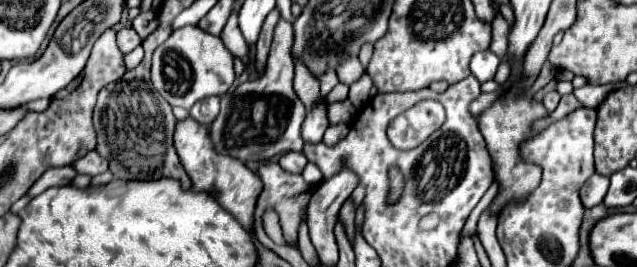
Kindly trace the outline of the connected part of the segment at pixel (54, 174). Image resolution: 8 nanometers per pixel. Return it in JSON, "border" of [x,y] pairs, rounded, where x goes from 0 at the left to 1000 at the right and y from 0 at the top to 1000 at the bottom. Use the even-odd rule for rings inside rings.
{"border":[[[116,625],[75,633],[75,640],[53,685],[53,700],[44,715],[44,730],[47,730],[47,738],[57,738],[57,730],[63,730],[66,715],[72,715],[72,708],[78,708],[78,700],[100,700],[100,693],[110,693],[119,655],[122,655],[122,648],[119,648]]]}

